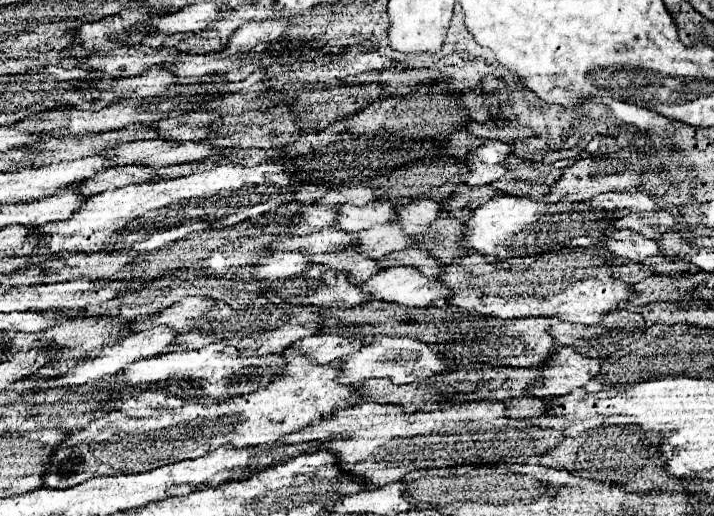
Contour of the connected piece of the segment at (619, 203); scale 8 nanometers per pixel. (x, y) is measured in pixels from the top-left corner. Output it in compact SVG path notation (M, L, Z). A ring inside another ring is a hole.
M632 191L632 193L606 193L606 195L596 195L596 199L590 201L592 207L602 207L602 209L620 209L620 211L654 211L662 209L654 197L642 191Z

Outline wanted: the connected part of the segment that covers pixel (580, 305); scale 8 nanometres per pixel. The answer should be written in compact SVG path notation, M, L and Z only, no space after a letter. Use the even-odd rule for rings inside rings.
M564 247L522 259L498 259L496 263L488 263L484 255L472 253L450 263L440 275L440 281L454 289L448 303L486 317L560 317L570 323L598 325L610 311L622 307L636 295L630 283L612 277L612 267L616 267L614 259L614 253L598 247Z

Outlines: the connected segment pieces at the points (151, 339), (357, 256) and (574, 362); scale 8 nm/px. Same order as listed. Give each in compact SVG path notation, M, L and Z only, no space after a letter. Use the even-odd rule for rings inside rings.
M152 327L152 329L146 329L146 331L140 331L140 333L134 333L126 339L122 339L120 343L112 345L112 347L106 347L102 355L94 357L94 359L88 359L88 361L82 361L78 363L74 369L70 369L66 375L62 377L56 377L56 379L50 379L46 383L46 387L62 387L62 385L82 385L82 383L90 383L90 381L98 381L102 377L108 377L108 375L116 375L118 371L126 369L126 365L130 363L136 363L140 359L146 359L146 357L154 357L154 355L162 355L166 353L166 349L174 343L176 339L176 331L172 327Z
M346 249L340 253L326 253L326 255L314 255L316 263L324 263L330 269L344 269L354 281L364 283L370 277L378 275L384 267L380 267L378 261L366 257L364 253L356 251L356 249Z
M560 347L558 353L544 363L544 385L532 387L532 391L526 393L536 397L554 397L584 387L588 381L582 379L582 357L586 355L580 355L574 347Z

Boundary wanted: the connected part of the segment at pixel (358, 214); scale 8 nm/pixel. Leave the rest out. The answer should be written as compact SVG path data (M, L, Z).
M374 201L366 205L342 205L338 211L338 229L364 231L374 225L392 223L396 217L396 205L392 201Z

